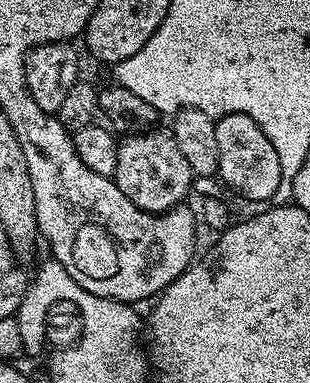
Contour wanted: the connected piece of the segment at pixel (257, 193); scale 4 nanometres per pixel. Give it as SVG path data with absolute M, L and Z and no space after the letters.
M234 112L228 116L221 116L215 120L217 134L217 158L219 159L218 179L223 179L235 192L240 192L247 200L268 200L274 201L277 186L281 184L281 162L277 162L277 150L273 150L273 142L265 138L265 130L240 112Z

